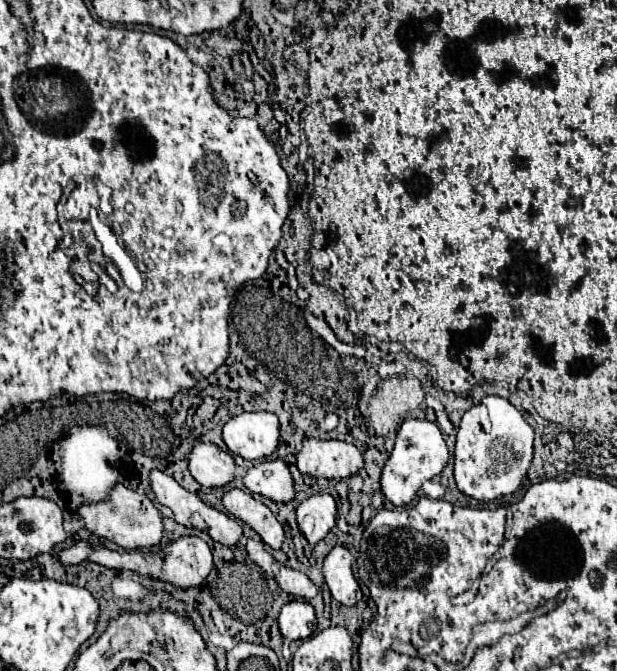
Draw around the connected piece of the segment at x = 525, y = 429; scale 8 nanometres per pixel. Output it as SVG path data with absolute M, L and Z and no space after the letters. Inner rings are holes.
M488 395L462 415L454 449L454 479L458 489L478 501L492 501L518 489L532 461L534 429L510 401Z

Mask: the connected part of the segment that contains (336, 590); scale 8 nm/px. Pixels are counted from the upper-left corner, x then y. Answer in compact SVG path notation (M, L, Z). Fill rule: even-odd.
M334 547L324 559L324 579L336 599L342 605L356 605L362 599L362 591L358 581L352 575L352 553L346 547Z

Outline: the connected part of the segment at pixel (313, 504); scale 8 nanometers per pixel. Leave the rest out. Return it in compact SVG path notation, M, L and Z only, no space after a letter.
M312 495L296 509L296 521L308 543L316 545L336 525L336 501L330 495Z

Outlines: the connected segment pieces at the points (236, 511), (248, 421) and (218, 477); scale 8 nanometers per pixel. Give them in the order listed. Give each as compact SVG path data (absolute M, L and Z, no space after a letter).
M230 489L224 495L222 503L228 509L228 513L250 525L266 545L270 545L272 549L282 547L286 533L278 519L274 517L274 513L264 503L256 501L250 493L244 493L240 489Z
M266 411L236 415L224 425L224 443L244 459L270 457L280 445L278 417Z
M198 443L190 453L190 473L204 487L224 487L234 479L236 461L214 443Z

